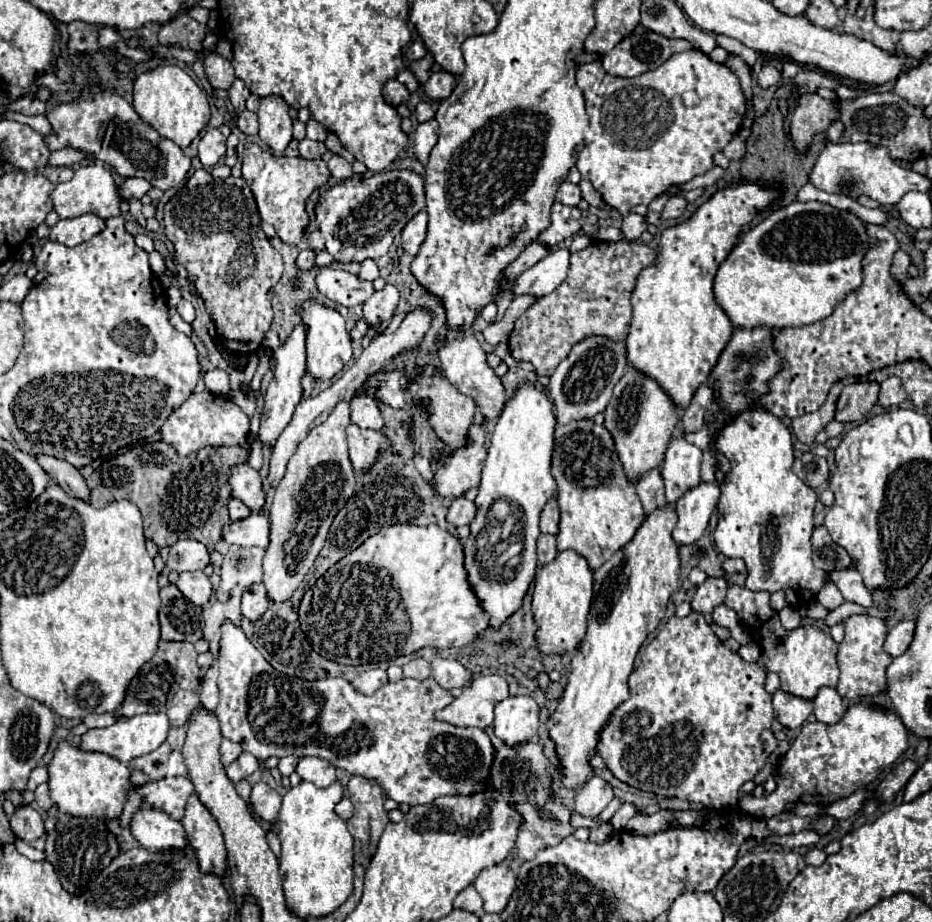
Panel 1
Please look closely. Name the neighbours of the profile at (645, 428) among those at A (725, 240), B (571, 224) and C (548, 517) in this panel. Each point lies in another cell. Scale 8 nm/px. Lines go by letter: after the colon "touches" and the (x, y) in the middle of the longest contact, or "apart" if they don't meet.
A: touches (657, 384)
B: apart
C: apart

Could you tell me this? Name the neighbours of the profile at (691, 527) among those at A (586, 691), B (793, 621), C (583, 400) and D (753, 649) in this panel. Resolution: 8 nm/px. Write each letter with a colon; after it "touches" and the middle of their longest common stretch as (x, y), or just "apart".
A: touches (674, 527)
B: apart
C: apart
D: apart

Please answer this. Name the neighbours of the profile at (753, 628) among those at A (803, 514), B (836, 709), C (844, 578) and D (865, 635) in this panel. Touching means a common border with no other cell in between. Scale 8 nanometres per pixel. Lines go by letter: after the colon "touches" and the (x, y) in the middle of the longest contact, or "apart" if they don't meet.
A: touches (757, 590)
B: touches (821, 687)
C: apart
D: touches (837, 666)

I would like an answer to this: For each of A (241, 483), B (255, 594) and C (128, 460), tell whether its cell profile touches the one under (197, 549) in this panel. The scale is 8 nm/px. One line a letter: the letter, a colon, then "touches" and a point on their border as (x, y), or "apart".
A: apart
B: apart
C: touches (192, 539)

